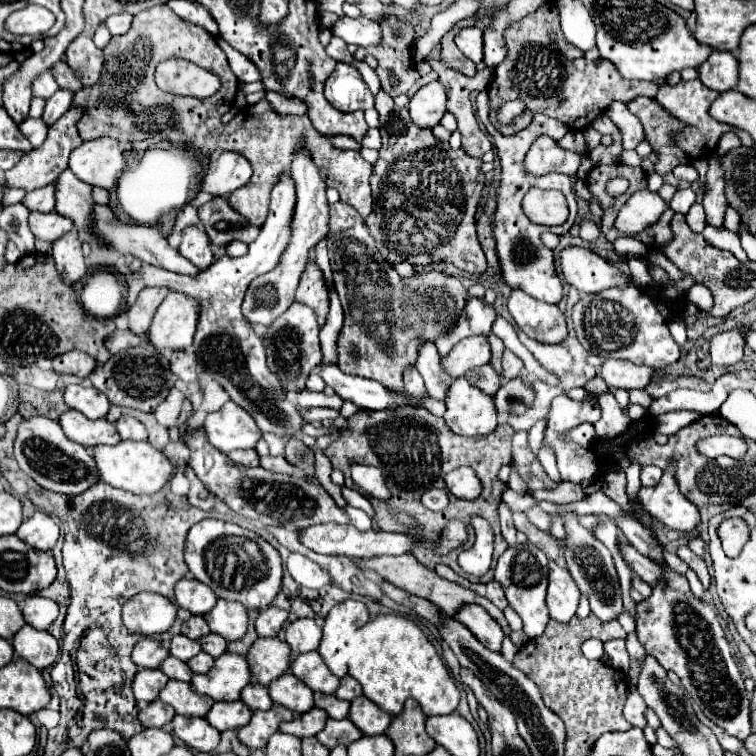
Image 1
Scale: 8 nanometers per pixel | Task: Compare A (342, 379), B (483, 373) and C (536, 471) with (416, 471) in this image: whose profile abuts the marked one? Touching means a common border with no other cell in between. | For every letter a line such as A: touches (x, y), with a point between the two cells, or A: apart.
A: touches (403, 405)
B: apart
C: touches (511, 448)

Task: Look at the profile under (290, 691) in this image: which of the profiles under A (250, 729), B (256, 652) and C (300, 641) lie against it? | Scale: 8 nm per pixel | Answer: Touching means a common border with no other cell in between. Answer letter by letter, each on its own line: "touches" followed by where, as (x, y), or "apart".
A: touches (284, 707)
B: touches (277, 678)
C: apart

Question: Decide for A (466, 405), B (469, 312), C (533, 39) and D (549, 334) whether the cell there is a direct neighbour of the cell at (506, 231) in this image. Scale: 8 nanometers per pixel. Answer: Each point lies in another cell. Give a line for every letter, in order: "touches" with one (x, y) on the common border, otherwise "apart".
A: apart
B: apart
C: touches (555, 119)
D: touches (534, 297)

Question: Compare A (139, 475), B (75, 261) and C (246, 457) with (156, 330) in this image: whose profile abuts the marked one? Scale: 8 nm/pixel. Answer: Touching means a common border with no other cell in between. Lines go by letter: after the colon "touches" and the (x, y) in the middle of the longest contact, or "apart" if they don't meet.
A: apart
B: apart
C: apart

